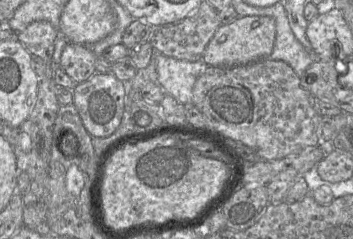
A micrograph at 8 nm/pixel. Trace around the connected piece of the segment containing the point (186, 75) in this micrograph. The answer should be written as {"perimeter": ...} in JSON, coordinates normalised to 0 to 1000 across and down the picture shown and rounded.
{"perimeter":[[[436,222],[431,247],[442,259],[445,347],[465,389],[521,444],[547,439],[547,360],[592,276],[572,247],[535,259],[453,222]]]}

